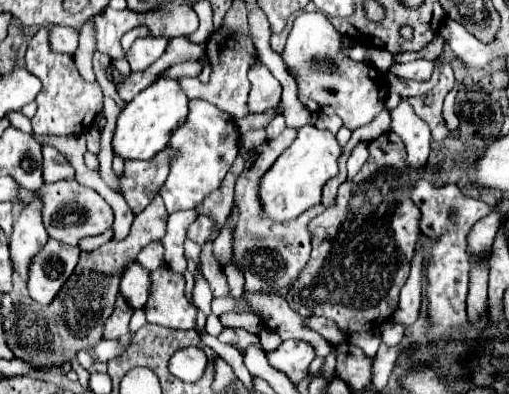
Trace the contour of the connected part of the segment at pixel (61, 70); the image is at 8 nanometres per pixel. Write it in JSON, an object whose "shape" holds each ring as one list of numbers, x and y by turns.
{"shape":[[40,28,28,42,26,70,40,78,42,90,36,96,38,112,32,118,34,134,84,134,94,122,94,116,102,112,102,90,98,82,88,84,76,70,70,54,56,54,48,48,48,28]]}

